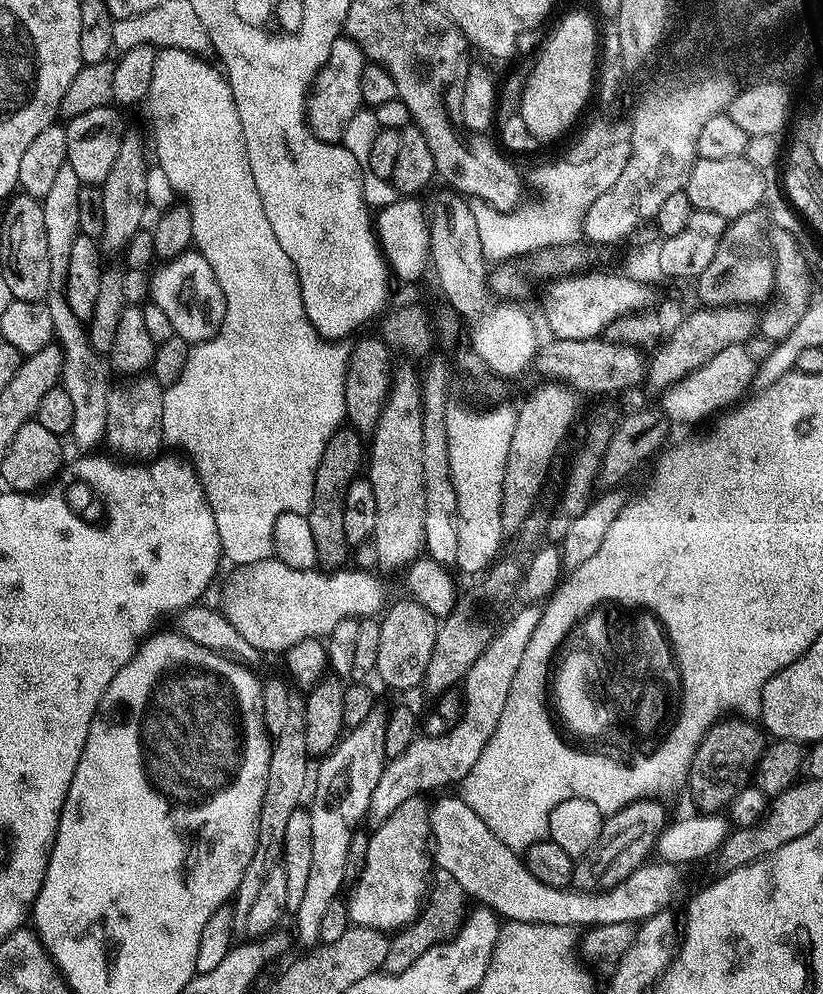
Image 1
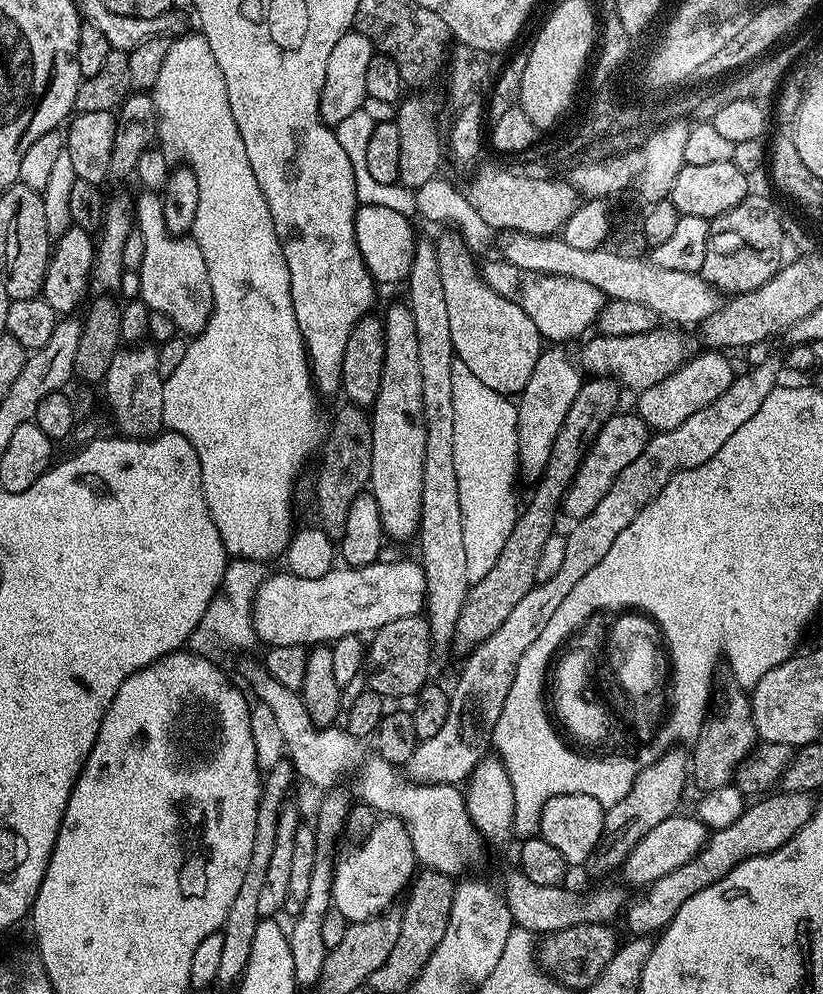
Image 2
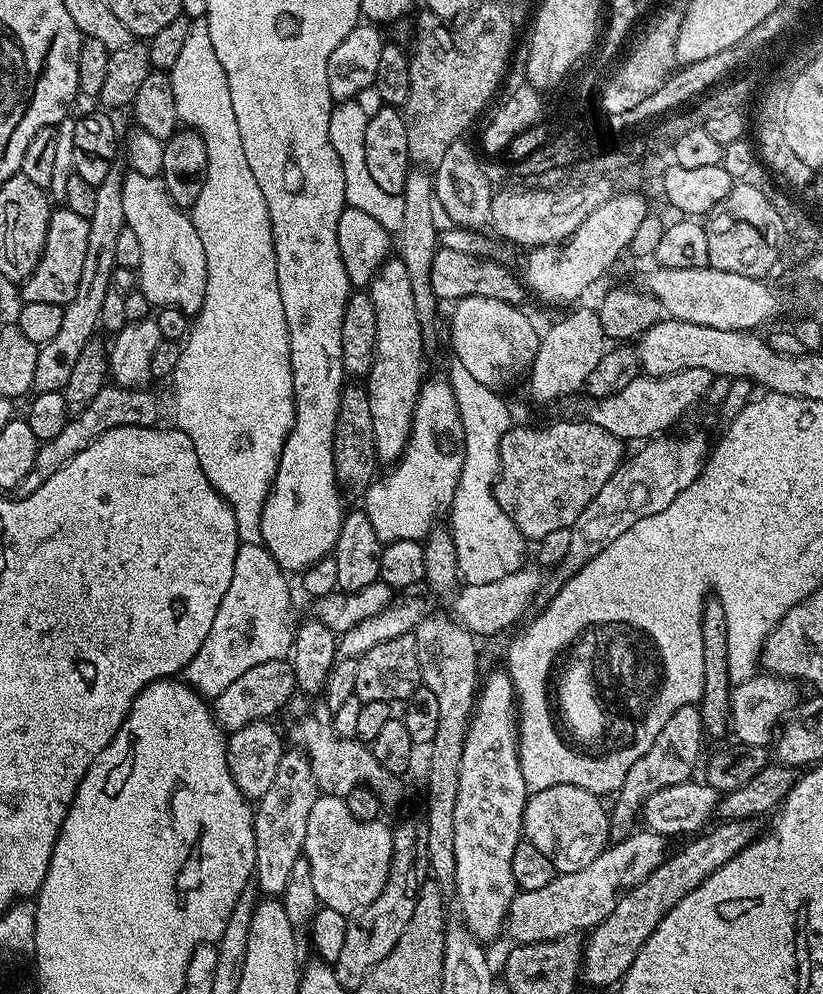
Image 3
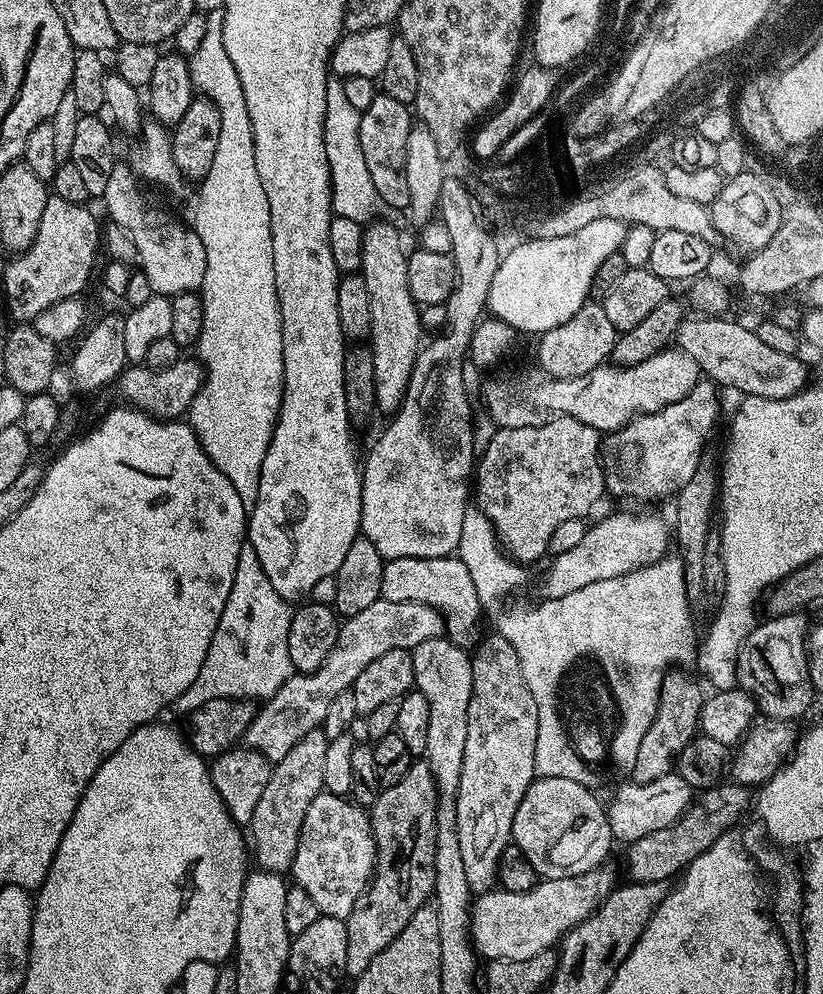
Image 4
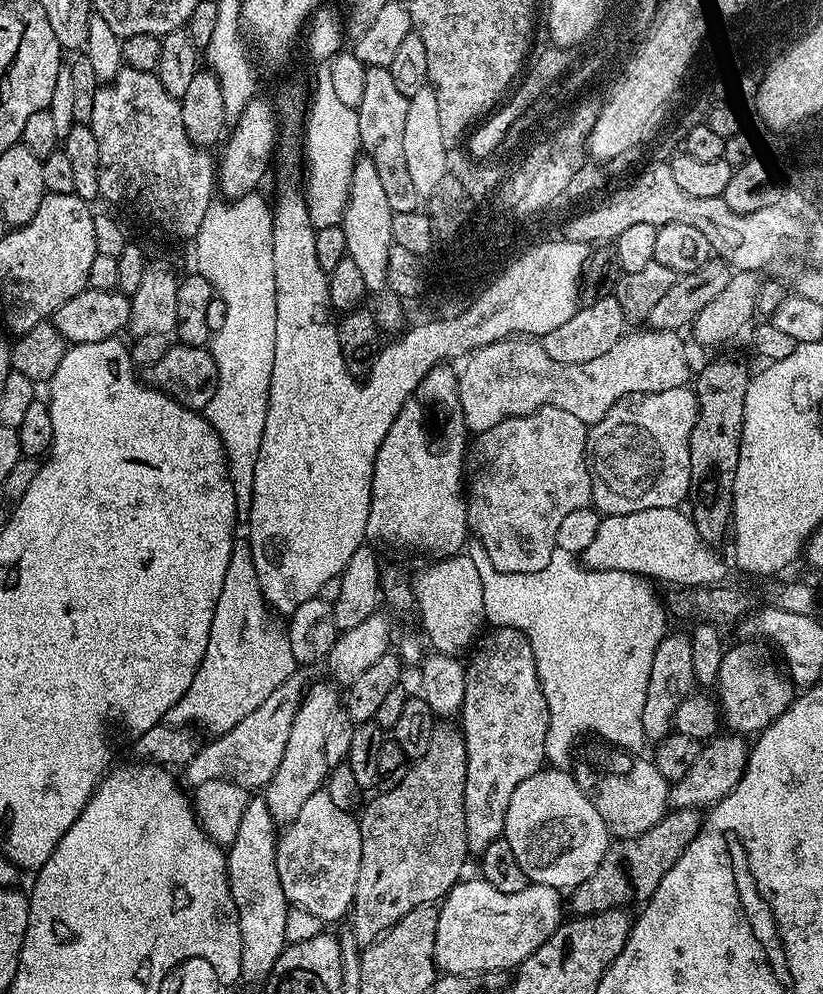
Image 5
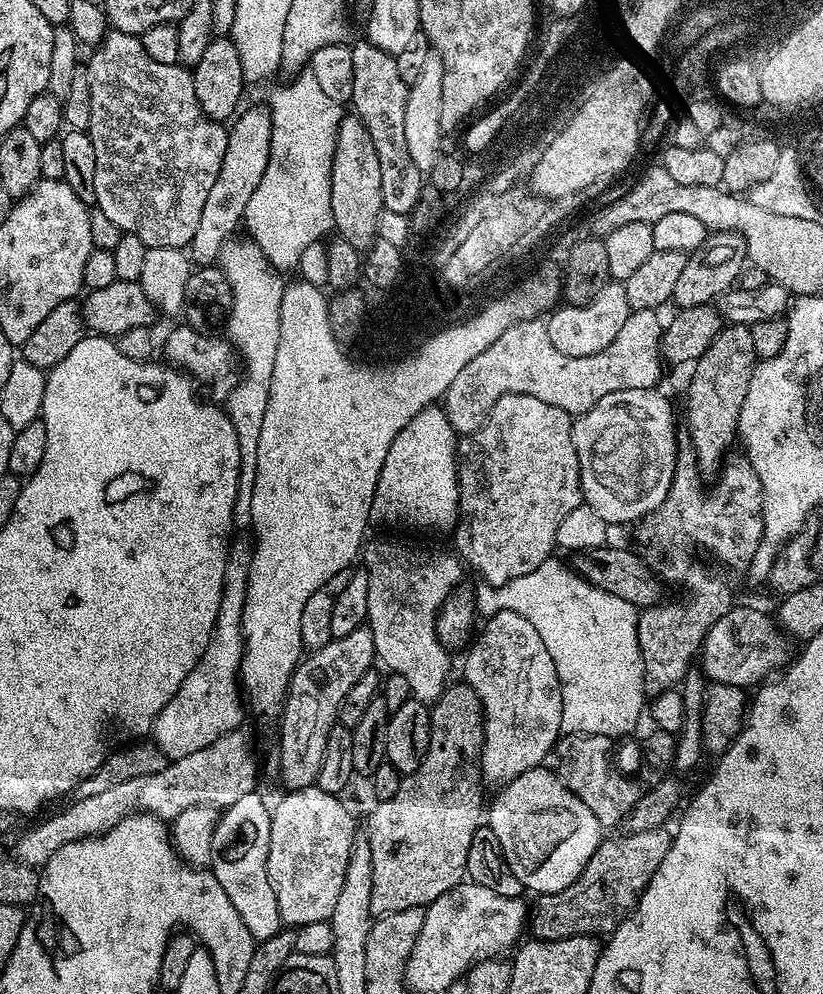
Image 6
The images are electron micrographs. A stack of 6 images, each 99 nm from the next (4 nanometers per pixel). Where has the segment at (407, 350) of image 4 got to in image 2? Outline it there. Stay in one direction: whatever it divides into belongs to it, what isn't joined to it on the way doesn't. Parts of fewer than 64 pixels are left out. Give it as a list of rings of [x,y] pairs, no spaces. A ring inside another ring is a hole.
[[[407,303],[392,304],[382,312],[386,358],[382,362],[382,384],[373,402],[372,457],[368,483],[378,502],[385,537],[408,540],[420,530],[422,510],[422,466],[426,458],[426,426],[422,406],[422,370],[418,366],[418,334]]]

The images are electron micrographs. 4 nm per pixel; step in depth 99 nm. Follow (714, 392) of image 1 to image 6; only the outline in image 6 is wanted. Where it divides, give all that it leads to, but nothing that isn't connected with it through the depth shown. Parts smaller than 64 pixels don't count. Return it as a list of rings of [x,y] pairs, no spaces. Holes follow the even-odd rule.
[[[653,310],[632,311],[622,325],[618,338],[614,338],[606,350],[598,350],[598,354],[590,354],[586,358],[570,358],[570,354],[554,350],[548,337],[548,325],[543,319],[519,320],[517,324],[511,324],[496,342],[486,346],[486,350],[474,358],[474,362],[466,362],[458,378],[450,382],[448,393],[442,401],[446,418],[450,418],[450,426],[460,436],[472,435],[484,425],[484,419],[490,414],[494,402],[506,394],[530,394],[541,402],[550,402],[550,406],[558,406],[558,410],[566,410],[569,416],[575,418],[590,410],[594,402],[606,398],[606,394],[614,394],[614,390],[656,388],[660,380],[660,364],[662,365],[662,320],[660,324],[656,316],[659,315]]]

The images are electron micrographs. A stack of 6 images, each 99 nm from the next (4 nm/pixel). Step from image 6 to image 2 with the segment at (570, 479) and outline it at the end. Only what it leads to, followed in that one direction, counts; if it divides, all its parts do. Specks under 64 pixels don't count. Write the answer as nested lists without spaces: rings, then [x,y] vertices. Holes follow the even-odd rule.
[[[631,411],[623,412],[610,417],[602,426],[602,430],[598,430],[580,469],[568,488],[568,493],[564,496],[562,512],[563,515],[565,513],[569,516],[569,521],[575,522],[586,518],[594,510],[595,504],[606,497],[611,484],[615,482],[622,470],[646,450],[650,437],[648,423],[638,414],[633,414]]]

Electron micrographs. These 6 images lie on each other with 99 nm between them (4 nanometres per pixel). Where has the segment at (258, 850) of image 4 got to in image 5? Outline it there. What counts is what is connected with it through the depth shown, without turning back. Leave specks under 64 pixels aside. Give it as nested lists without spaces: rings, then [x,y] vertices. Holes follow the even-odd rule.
[[[326,682],[314,685],[311,683],[305,689],[303,702],[294,714],[282,762],[279,763],[270,783],[263,789],[262,795],[276,826],[287,826],[294,822],[294,818],[298,818],[298,813],[302,811],[306,798],[321,791],[329,776],[330,766],[326,762],[326,726],[330,723],[330,718],[336,716],[340,710],[340,692],[333,683]]]

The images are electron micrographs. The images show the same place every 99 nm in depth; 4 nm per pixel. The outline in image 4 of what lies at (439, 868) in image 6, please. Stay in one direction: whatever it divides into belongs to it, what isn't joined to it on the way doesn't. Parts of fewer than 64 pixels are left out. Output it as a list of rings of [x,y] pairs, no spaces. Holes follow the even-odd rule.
[[[414,762],[398,782],[387,785],[370,806],[376,868],[346,921],[346,973],[349,977],[360,976],[376,955],[402,934],[402,926],[414,918],[414,910],[433,899],[437,803],[432,767],[427,762]]]

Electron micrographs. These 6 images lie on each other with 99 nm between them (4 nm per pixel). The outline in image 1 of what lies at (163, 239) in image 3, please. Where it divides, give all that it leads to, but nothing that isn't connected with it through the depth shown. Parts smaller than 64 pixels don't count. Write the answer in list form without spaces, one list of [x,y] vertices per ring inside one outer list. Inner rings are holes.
[[[189,250],[159,267],[155,269],[156,276],[154,272],[150,280],[150,296],[168,315],[176,335],[190,346],[218,335],[226,314],[226,298],[222,294],[222,286],[218,286],[218,278],[214,278],[214,270],[210,270],[210,262],[206,262],[201,252]]]

